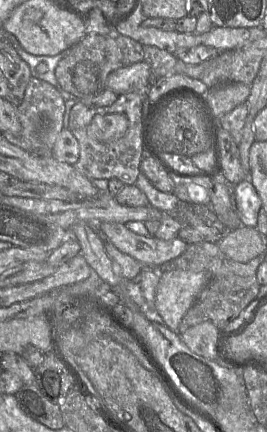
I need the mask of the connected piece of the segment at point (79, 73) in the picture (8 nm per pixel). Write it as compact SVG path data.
M115 33L86 34L77 44L66 50L55 69L55 76L63 90L79 101L84 101L98 96L106 89L106 80L111 72L145 59L144 46L130 37Z

